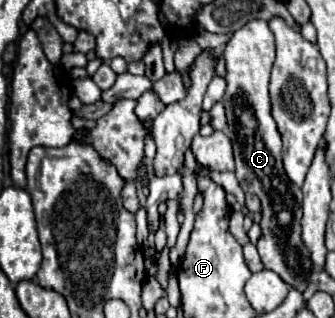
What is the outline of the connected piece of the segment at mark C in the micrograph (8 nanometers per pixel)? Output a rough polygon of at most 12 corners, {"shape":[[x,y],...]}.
{"shape":[[252,20],[224,48],[236,178],[262,202],[258,252],[304,292],[302,190],[270,112],[274,34]]}

